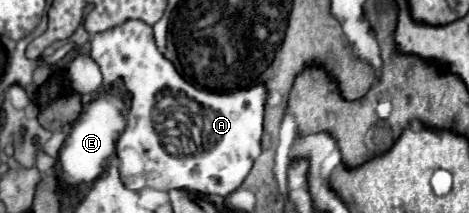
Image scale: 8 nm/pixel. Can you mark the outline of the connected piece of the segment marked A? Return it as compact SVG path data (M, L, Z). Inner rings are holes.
M130 19L92 35L90 57L102 71L102 85L122 83L128 93L126 127L116 141L120 179L128 189L186 189L226 197L242 185L262 151L264 85L232 93L196 89L158 51L152 27L140 19ZM192 101L200 105L198 117L192 117Z

